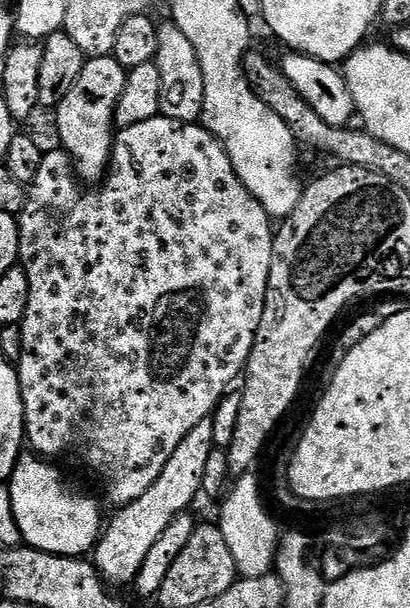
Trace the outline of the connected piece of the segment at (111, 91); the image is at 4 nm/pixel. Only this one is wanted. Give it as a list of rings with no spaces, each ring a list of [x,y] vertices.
[[[114,54],[88,58],[73,89],[69,89],[69,93],[59,100],[59,106],[54,108],[55,127],[63,142],[60,143],[62,150],[71,156],[72,164],[82,180],[100,180],[111,162],[115,106],[121,97],[121,89],[125,89],[127,73],[128,68],[121,66]]]

